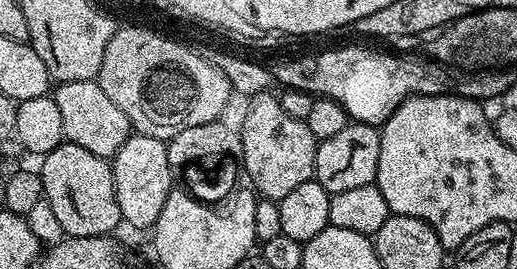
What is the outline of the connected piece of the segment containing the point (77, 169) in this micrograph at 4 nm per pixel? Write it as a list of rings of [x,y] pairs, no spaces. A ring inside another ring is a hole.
[[[63,142],[56,146],[56,150],[41,157],[40,164],[42,164],[42,168],[40,167],[42,195],[48,206],[52,206],[66,236],[110,236],[113,228],[122,224],[120,205],[116,203],[114,169],[107,157],[92,154],[89,150],[84,150],[84,146]]]

